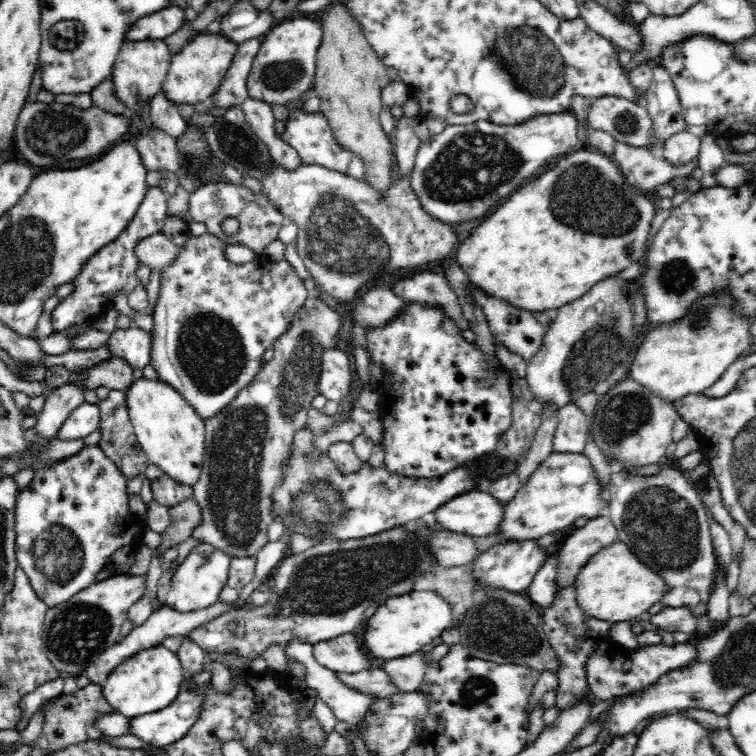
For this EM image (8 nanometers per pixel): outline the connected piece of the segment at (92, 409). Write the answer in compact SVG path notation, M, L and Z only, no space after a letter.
M84 403L76 410L72 410L54 437L57 440L83 440L99 428L99 420L98 405Z

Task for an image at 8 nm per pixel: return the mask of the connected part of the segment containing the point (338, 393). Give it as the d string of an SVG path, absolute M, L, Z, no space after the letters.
M326 347L321 359L318 394L327 400L339 402L350 392L350 384L353 382L350 360L344 352L334 347Z

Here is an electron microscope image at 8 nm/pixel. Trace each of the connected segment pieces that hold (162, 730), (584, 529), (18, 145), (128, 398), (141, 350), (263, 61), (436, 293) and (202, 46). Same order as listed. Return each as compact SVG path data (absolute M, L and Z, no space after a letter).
M208 689L180 692L176 700L163 710L130 719L128 735L142 740L144 745L160 748L178 740L198 721L202 710L202 695Z
M606 512L601 516L587 519L584 526L577 528L563 543L562 552L558 555L556 588L575 581L579 570L586 566L586 562L594 554L598 554L599 550L616 541L618 541L618 529Z
M30 103L24 105L18 115L15 128L14 148L23 162L37 170L50 170L52 166L78 160L95 154L103 154L126 134L130 118L92 106L90 110L78 110L62 103Z
M158 378L135 379L125 390L125 405L138 444L150 459L168 477L182 485L197 482L205 452L205 422L196 409L172 385Z
M132 326L117 328L110 334L106 346L113 352L112 358L124 358L135 370L151 364L152 351L150 331Z
M297 15L276 24L272 30L267 32L250 66L250 72L246 77L249 98L260 102L280 102L280 104L294 99L300 101L302 92L313 86L317 50L321 39L320 22L303 15Z
M429 268L404 276L390 284L390 291L406 302L435 304L446 316L454 319L462 330L471 328L471 322L464 316L458 297L439 271L432 272Z
M216 34L195 36L186 46L171 56L170 66L161 86L161 95L176 106L182 104L198 104L210 100L216 93L227 70L230 68L233 56L237 52L237 43L230 42L225 36Z

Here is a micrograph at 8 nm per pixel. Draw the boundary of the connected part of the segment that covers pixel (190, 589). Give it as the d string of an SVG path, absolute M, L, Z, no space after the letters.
M199 543L193 546L184 562L174 569L171 576L171 590L168 591L167 605L180 613L190 613L196 609L205 609L218 601L220 590L227 585L227 576L231 565L231 556L209 544Z

